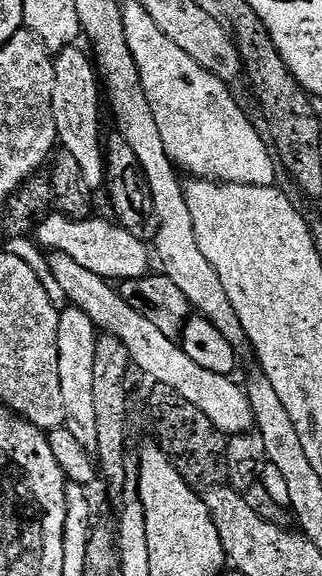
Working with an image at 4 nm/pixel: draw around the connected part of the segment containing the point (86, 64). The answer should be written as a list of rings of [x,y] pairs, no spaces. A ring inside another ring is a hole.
[[[85,48],[61,49],[54,57],[54,86],[52,87],[52,119],[56,119],[56,131],[61,148],[68,150],[84,175],[87,183],[105,182],[106,163],[100,125],[100,78],[91,54]]]

